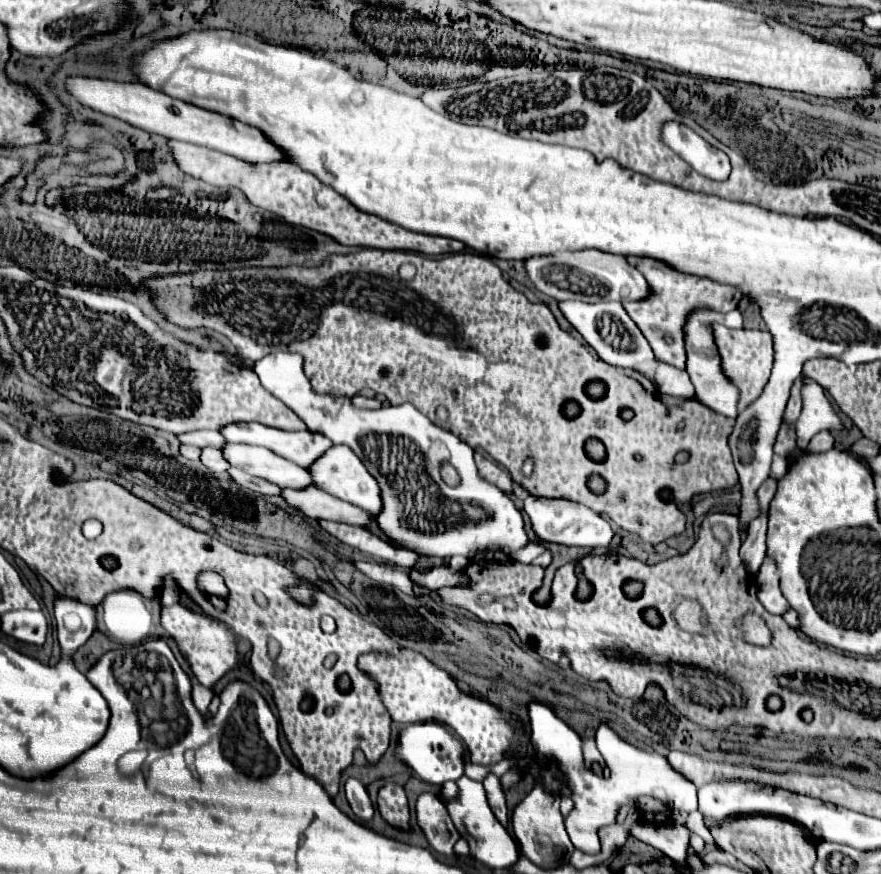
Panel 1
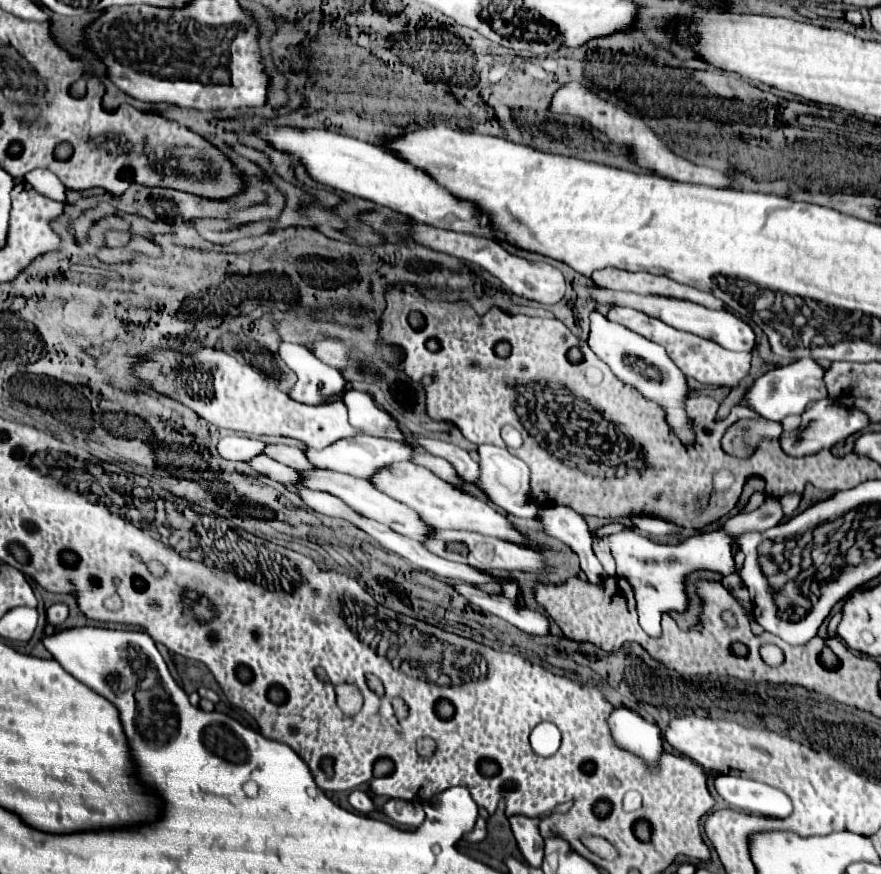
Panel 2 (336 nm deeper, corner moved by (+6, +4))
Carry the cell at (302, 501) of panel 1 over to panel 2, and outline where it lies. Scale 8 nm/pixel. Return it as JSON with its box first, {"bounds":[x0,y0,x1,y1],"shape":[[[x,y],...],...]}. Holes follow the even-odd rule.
{"bounds":[422,529,544,571],"shape":[[[442,529],[430,531],[430,535],[426,535],[422,545],[438,557],[466,563],[476,569],[494,569],[494,571],[542,571],[544,569],[544,561],[536,551],[496,537],[472,533],[472,531],[442,531]]]}

